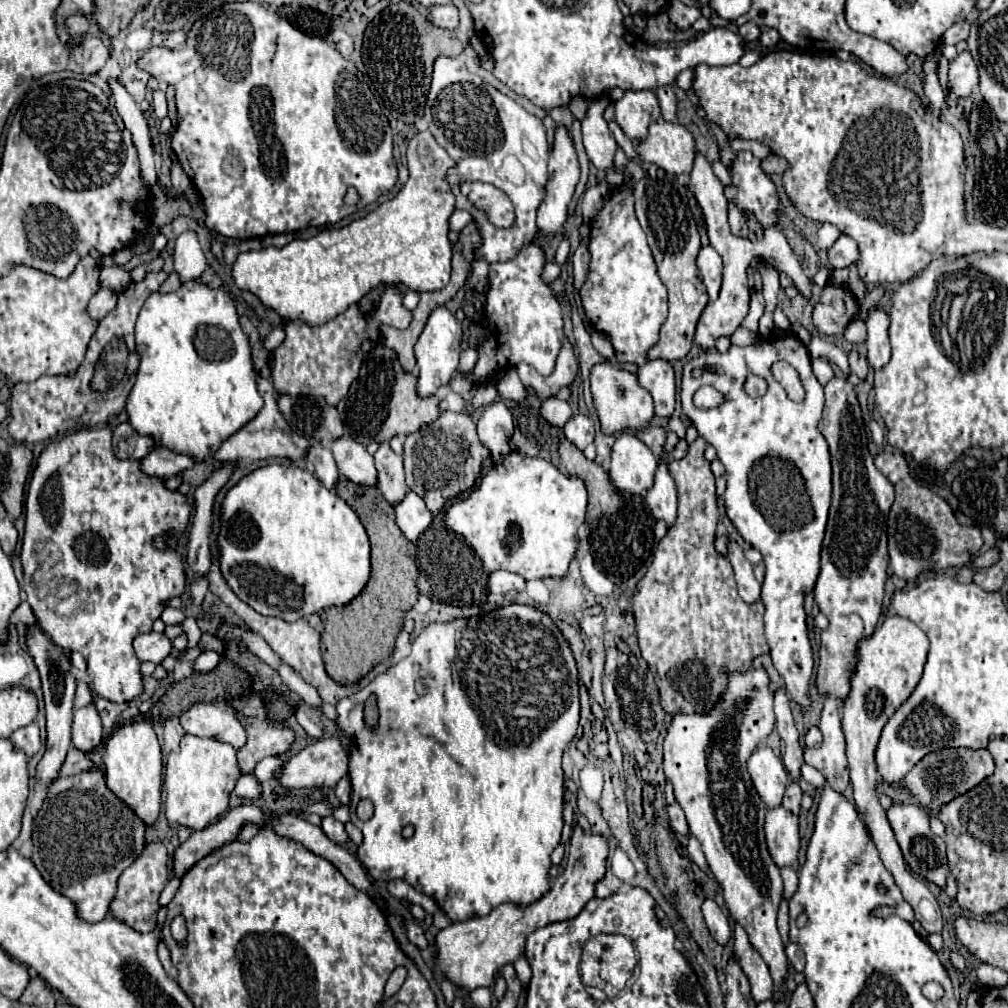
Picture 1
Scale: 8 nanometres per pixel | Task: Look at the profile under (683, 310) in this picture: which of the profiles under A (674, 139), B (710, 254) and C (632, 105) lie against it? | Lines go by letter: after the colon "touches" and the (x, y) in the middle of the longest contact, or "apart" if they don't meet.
A: touches (666, 170)
B: touches (701, 275)
C: apart

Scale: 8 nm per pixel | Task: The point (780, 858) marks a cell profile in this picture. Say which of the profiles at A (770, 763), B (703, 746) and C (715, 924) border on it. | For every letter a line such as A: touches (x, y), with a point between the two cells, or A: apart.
A: touches (773, 807)
B: touches (766, 842)
C: apart

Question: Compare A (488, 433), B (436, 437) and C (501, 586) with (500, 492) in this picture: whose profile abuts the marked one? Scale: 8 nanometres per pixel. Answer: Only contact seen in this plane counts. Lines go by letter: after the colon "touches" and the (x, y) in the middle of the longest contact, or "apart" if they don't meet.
A: touches (504, 458)
B: touches (461, 497)
C: touches (511, 572)

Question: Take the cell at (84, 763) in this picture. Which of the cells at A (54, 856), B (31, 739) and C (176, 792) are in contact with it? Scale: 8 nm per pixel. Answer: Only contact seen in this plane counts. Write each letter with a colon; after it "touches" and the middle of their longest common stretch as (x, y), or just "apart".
A: touches (84, 772)
B: apart
C: apart

